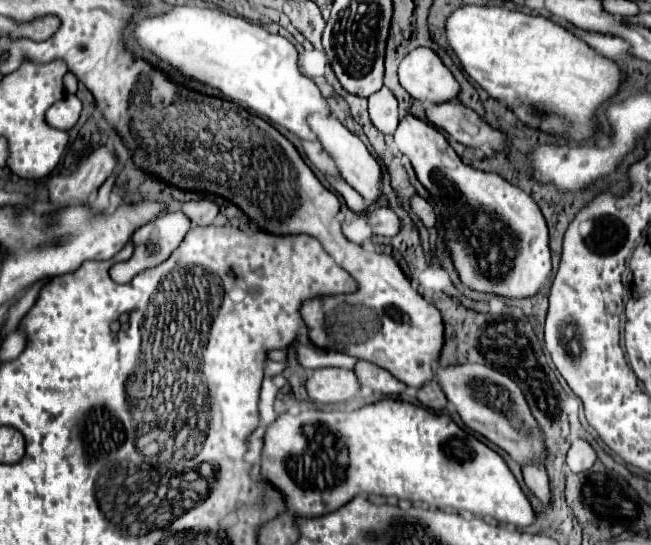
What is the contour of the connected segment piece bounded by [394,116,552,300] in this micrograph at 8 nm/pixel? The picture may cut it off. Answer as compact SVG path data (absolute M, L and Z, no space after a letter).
M406 116L394 132L398 150L410 158L422 186L434 198L436 218L444 230L444 246L460 282L474 292L502 298L532 298L552 272L548 226L536 202L494 172L466 166L444 134L432 124Z

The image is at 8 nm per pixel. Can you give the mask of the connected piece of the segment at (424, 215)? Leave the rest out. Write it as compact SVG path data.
M412 196L412 200L410 200L410 208L412 208L412 212L422 220L422 224L424 224L426 228L432 228L432 226L434 226L434 222L436 222L436 218L434 218L434 210L432 210L432 206L430 206L424 198L420 198L420 196Z

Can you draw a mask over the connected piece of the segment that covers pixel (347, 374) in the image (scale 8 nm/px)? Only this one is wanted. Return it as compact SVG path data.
M318 368L306 382L308 398L320 404L336 404L354 398L360 384L352 370L344 368Z

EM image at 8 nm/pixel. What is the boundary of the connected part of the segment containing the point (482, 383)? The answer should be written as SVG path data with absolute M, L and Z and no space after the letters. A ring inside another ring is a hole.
M454 364L446 368L436 368L436 380L440 382L448 402L456 406L456 412L468 428L484 434L490 442L506 450L520 466L524 466L532 458L544 464L546 448L542 440L542 430L532 418L524 394L514 380L484 364Z

